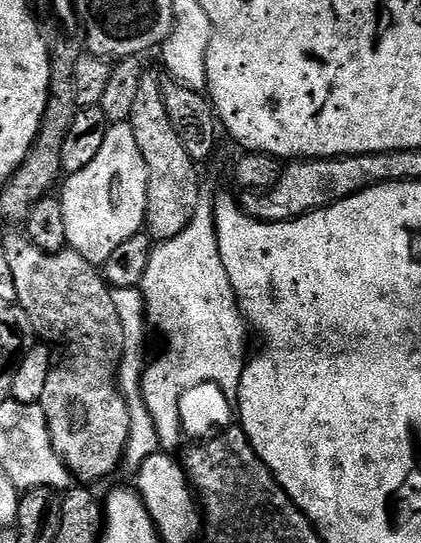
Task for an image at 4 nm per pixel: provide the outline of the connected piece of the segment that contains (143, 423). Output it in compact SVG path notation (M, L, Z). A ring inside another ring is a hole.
M117 289L112 292L111 298L117 310L118 319L121 320L122 333L125 335L122 344L122 359L119 362L119 370L116 373L116 381L120 385L120 393L126 401L126 409L129 411L130 431L124 453L124 468L137 471L143 465L145 459L160 450L155 424L148 408L145 407L143 397L143 372L147 366L145 359L145 341L149 326L146 319L143 294L139 289Z

